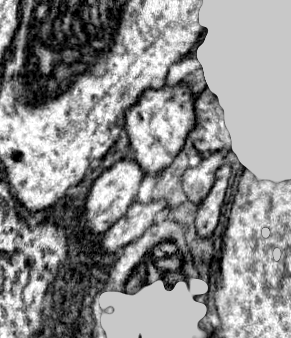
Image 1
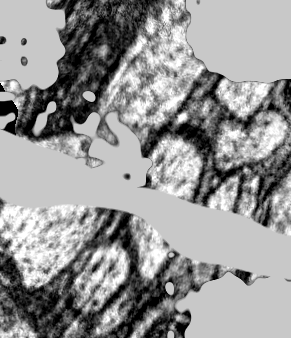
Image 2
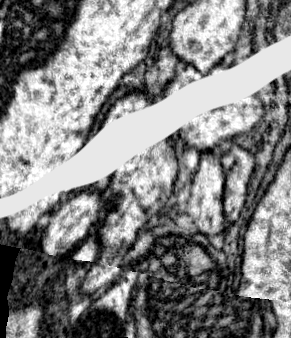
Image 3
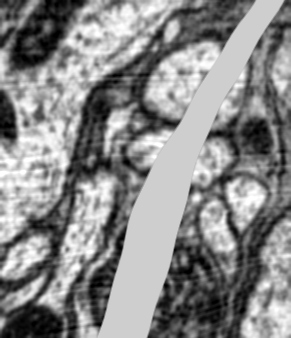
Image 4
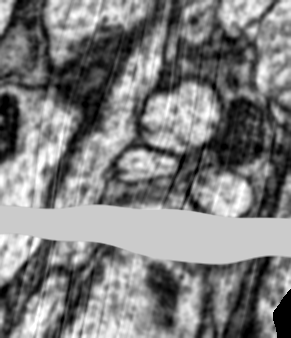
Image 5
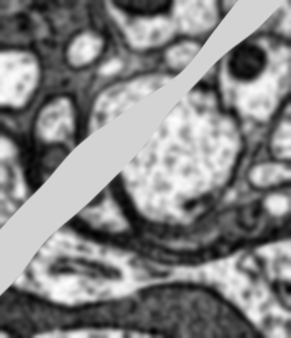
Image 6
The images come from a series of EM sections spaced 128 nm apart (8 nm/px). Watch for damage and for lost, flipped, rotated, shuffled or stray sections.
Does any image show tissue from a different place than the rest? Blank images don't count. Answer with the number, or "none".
6

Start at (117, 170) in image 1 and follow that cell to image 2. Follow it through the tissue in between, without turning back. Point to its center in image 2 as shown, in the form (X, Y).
(112, 266)

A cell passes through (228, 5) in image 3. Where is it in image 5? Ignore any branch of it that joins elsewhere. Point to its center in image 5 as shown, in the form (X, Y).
(174, 123)

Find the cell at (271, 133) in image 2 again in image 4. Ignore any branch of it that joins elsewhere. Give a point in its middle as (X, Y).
(206, 160)

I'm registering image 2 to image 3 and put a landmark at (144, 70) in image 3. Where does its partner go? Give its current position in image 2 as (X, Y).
(175, 132)

